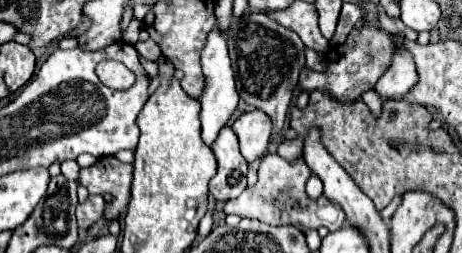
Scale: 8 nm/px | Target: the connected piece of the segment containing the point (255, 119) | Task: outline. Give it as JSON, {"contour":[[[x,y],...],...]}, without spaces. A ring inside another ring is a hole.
{"contour":[[[255,109],[255,111],[243,113],[231,127],[239,137],[241,155],[249,163],[267,155],[267,145],[271,137],[271,119],[263,111]]]}

